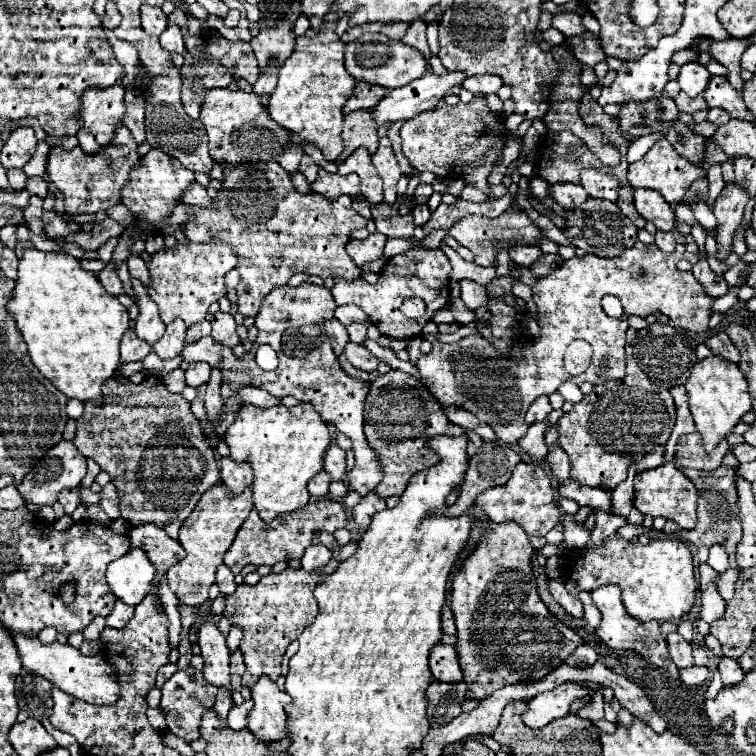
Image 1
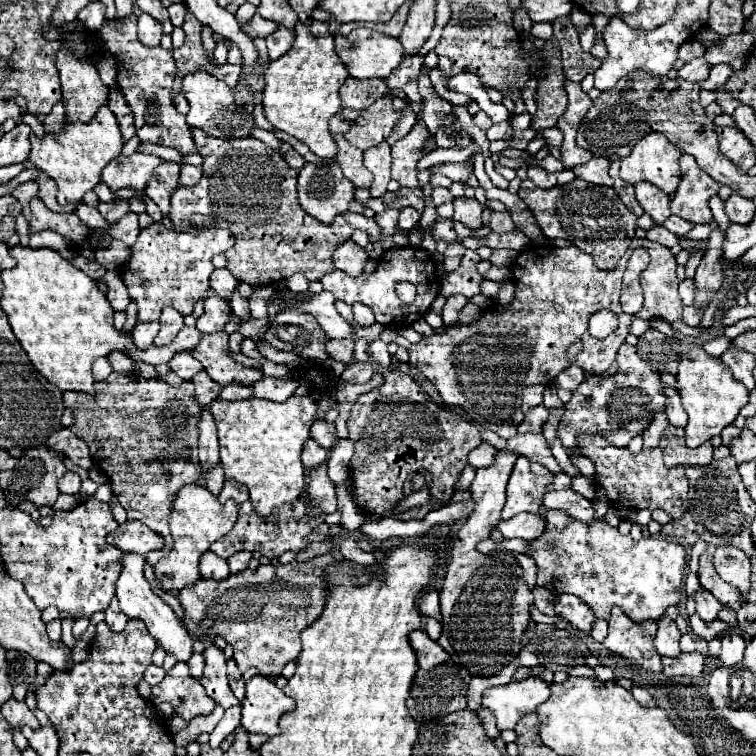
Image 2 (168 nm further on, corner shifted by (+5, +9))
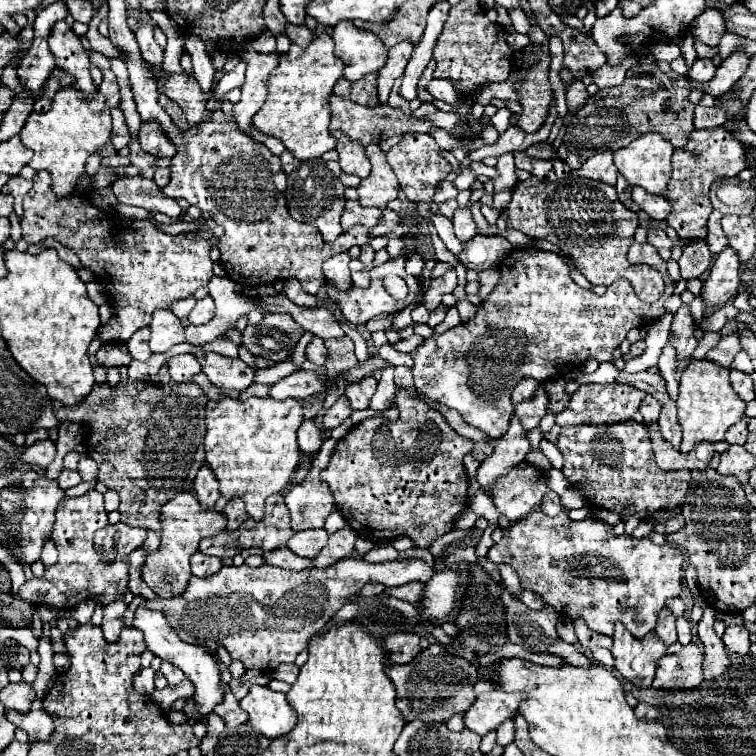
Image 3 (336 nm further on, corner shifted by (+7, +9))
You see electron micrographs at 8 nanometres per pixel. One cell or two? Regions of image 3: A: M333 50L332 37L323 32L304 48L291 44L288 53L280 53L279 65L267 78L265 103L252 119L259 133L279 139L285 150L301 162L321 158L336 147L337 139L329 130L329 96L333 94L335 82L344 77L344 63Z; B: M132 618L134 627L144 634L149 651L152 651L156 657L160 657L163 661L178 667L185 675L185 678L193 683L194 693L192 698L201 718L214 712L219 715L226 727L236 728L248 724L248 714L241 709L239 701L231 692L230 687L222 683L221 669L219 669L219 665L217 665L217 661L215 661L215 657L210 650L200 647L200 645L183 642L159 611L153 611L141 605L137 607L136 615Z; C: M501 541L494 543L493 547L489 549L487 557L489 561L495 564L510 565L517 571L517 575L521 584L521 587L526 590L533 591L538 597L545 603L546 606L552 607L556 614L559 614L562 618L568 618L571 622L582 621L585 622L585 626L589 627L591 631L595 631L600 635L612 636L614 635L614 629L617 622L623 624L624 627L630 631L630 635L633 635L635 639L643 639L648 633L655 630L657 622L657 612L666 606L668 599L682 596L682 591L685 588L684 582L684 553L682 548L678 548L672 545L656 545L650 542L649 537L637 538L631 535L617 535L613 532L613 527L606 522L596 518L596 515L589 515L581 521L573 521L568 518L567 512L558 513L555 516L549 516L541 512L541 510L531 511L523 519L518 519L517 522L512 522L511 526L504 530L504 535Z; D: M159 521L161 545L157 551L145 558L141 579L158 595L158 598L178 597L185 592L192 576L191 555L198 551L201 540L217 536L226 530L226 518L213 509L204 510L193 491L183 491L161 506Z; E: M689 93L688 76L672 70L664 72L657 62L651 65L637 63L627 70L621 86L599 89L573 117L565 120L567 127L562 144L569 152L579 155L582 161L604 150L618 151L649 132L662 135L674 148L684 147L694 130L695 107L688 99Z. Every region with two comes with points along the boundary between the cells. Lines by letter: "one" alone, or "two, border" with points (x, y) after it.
A: one
B: two, border (223, 683), (221, 686), (224, 694), (222, 700), (214, 707), (214, 711)
C: one
D: one
E: one

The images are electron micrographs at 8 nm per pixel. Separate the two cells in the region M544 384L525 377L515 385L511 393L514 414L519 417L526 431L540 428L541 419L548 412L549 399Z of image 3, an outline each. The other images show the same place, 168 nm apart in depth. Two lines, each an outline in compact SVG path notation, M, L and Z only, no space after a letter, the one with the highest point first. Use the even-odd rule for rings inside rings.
M525 377L515 385L511 393L511 401L513 406L516 406L518 403L522 403L528 397L532 397L539 386L539 382L531 377Z
M540 384L532 397L514 406L514 414L519 417L526 431L540 428L541 419L548 412L549 399L544 384Z

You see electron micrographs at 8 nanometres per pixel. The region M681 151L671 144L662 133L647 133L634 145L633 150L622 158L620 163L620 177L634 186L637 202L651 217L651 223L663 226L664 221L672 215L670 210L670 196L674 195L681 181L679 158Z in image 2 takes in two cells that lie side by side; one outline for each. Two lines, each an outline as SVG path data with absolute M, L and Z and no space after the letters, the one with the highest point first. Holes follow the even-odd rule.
M647 133L640 141L634 145L633 150L622 158L620 163L620 177L627 183L635 186L635 183L653 183L666 195L672 196L681 181L681 169L679 168L679 158L681 151L671 144L662 133Z
M648 182L635 183L634 193L644 213L651 217L651 223L663 226L664 221L672 215L670 196Z

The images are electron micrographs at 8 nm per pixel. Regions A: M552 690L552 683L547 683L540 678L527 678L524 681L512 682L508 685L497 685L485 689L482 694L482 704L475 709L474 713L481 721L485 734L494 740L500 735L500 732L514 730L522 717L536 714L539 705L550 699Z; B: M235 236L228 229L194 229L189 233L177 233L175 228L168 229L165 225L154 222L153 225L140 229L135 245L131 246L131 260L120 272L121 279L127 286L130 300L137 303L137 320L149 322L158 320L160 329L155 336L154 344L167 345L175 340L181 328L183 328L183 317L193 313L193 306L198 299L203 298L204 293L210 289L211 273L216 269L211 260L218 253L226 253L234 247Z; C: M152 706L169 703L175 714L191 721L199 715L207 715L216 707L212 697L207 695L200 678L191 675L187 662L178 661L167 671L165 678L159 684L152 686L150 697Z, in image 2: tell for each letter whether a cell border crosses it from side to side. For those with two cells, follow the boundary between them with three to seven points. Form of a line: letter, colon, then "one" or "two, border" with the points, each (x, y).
A: two, border (481, 706), (491, 711), (499, 732)
B: two, border (184, 315), (172, 306), (166, 305), (161, 310), (158, 320)
C: one

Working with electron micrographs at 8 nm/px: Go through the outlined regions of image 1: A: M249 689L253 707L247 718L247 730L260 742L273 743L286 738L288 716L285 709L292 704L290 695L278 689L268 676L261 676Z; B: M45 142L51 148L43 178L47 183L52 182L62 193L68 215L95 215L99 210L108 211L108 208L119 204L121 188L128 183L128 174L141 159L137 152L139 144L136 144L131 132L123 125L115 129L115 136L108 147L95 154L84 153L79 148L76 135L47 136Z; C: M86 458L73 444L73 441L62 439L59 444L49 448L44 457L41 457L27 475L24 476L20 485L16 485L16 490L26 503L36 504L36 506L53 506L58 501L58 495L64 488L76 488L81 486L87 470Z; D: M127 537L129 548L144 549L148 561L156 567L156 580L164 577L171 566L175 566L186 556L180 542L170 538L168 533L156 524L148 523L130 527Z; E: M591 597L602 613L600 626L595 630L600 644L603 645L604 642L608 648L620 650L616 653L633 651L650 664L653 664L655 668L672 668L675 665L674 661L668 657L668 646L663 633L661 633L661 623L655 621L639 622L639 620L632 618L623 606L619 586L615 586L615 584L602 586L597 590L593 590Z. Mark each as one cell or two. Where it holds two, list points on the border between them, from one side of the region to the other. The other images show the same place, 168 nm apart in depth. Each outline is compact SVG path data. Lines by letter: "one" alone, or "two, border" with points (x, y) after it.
A: one
B: two, border (78, 146), (76, 145), (70, 149), (65, 149), (59, 145), (51, 147)
C: one
D: one
E: one

